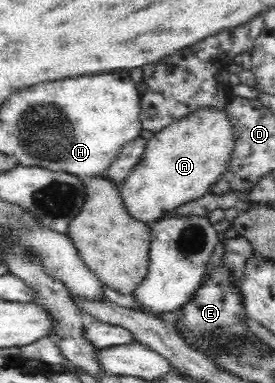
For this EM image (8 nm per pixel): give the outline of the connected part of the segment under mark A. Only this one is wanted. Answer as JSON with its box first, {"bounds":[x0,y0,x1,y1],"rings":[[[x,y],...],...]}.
{"bounds":[118,109,235,225],"rings":[[[199,109],[188,116],[166,126],[160,132],[154,133],[147,145],[140,162],[132,168],[127,178],[118,184],[120,196],[127,212],[137,221],[147,225],[162,220],[168,213],[174,212],[179,206],[202,198],[210,192],[212,184],[227,170],[228,160],[235,148],[235,128],[230,118],[218,109]]]}

